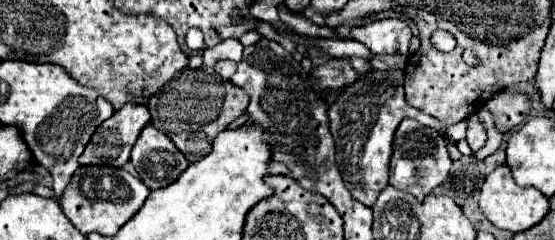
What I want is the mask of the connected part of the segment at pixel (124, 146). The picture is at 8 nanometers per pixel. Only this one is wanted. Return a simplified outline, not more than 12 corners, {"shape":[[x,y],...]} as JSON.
{"shape":[[124,104],[104,120],[80,164],[124,166],[146,106]]}

